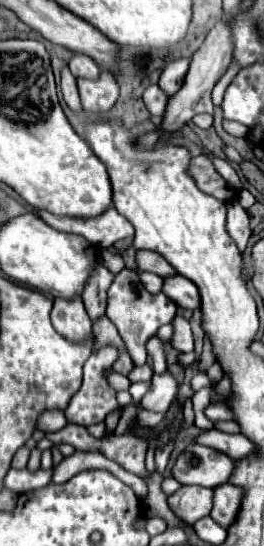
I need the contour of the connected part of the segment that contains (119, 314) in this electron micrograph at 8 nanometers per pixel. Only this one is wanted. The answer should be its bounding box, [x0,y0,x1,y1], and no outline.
[106,267,178,365]

